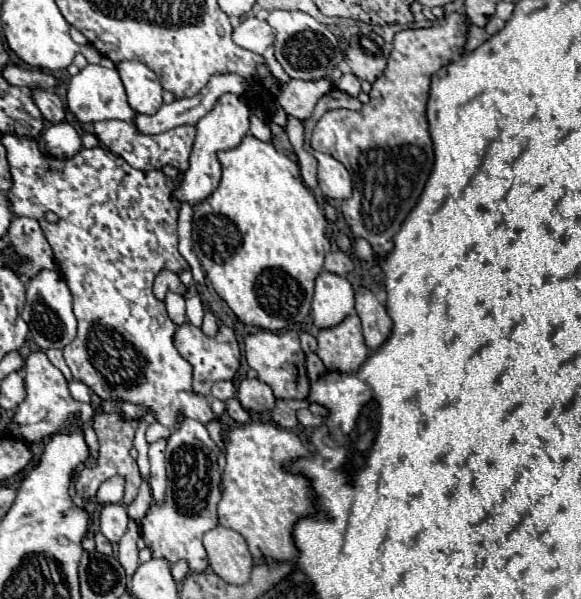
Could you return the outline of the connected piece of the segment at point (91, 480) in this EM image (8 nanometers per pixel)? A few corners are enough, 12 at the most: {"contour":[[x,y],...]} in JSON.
{"contour":[[97,410],[99,456],[83,466],[75,490],[91,498],[111,476],[127,480],[123,504],[139,492],[139,468],[129,450],[137,420]]}

